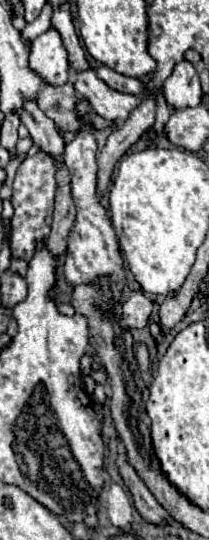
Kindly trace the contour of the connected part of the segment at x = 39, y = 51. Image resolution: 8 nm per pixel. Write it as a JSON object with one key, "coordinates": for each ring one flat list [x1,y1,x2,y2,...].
{"coordinates":[[55,28,39,34,31,44,29,66,53,86,65,84,69,80,69,62,67,50,63,46,61,34]]}

